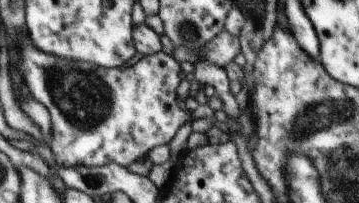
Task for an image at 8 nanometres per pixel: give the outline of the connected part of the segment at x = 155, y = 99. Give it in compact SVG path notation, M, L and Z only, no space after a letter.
M27 35L20 38L18 56L20 63L16 68L24 75L24 88L33 99L43 103L50 113L53 140L49 146L55 161L61 166L95 167L111 162L129 166L133 161L147 158L153 148L169 145L179 127L192 121L192 110L181 104L177 95L178 83L183 78L181 64L163 50L139 57L127 67L104 68L39 51Z

